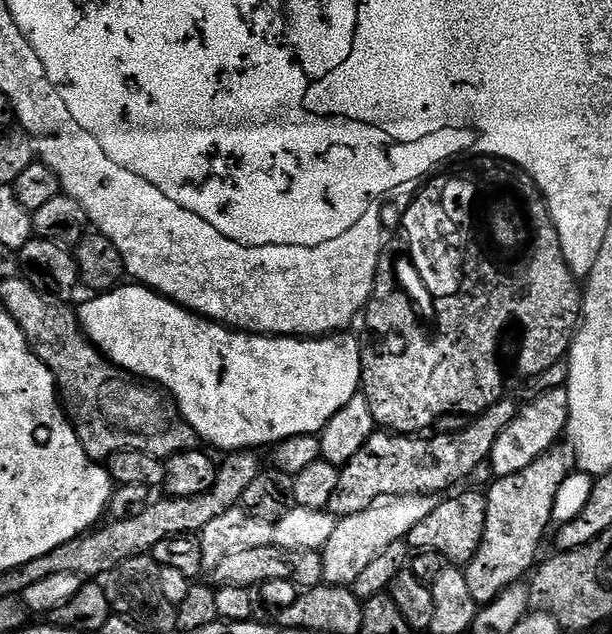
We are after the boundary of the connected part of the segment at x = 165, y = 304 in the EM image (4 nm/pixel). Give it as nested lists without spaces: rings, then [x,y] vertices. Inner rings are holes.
[[[129,286],[133,287],[114,287],[79,307],[86,335],[116,367],[164,388],[191,429],[195,429],[198,440],[206,439],[224,453],[268,448],[296,435],[317,435],[359,393],[363,343],[349,335],[353,333],[320,337],[247,335],[222,327],[212,319],[198,317],[149,287]]]

